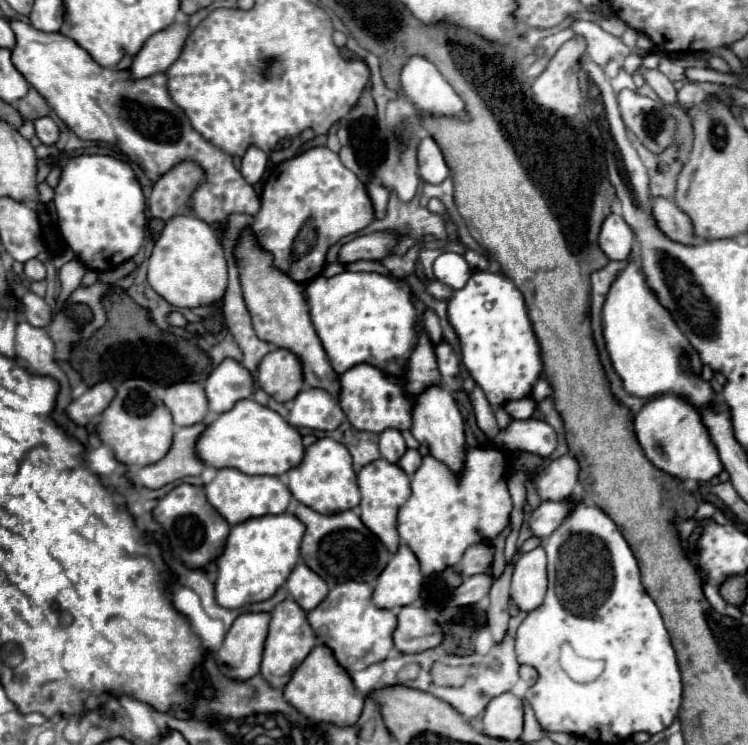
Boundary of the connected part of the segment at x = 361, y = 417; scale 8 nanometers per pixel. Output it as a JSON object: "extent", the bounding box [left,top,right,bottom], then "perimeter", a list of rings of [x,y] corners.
{"extent":[339,328,441,432],"perimeter":[[[421,328],[417,332],[417,344],[415,344],[415,348],[411,352],[405,374],[389,376],[389,374],[381,372],[379,368],[375,368],[371,364],[357,364],[355,368],[341,374],[339,380],[341,380],[339,404],[341,404],[347,420],[357,430],[383,432],[387,428],[395,428],[395,430],[403,432],[403,430],[411,430],[411,424],[413,424],[411,412],[413,412],[415,398],[421,392],[425,392],[425,388],[439,386],[441,384],[441,372],[437,368],[435,346],[431,344],[427,330]]]}

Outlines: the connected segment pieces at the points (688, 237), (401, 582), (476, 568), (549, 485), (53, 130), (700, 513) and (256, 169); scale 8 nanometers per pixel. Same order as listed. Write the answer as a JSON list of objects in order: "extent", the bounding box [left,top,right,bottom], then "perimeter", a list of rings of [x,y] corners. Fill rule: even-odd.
[{"extent":[651,198,695,244],"perimeter":[[[651,198],[653,206],[653,218],[659,226],[659,230],[673,242],[679,244],[695,244],[691,220],[667,198]]]},{"extent":[373,544,421,608],"perimeter":[[[401,544],[391,562],[383,568],[381,576],[377,576],[373,584],[373,604],[377,608],[401,608],[419,598],[421,590],[421,570],[419,562],[409,550],[409,546]]]},{"extent":[455,542,495,576],"perimeter":[[[481,542],[465,550],[461,562],[455,566],[455,570],[463,576],[473,576],[485,572],[485,568],[491,564],[495,554],[495,546],[491,542]]]},{"extent":[535,454,579,502],"perimeter":[[[565,454],[557,460],[553,460],[537,478],[535,478],[535,490],[541,498],[541,502],[559,502],[573,494],[575,484],[579,476],[579,464],[573,456]]]},{"extent":[35,116,59,144],"perimeter":[[[49,116],[37,118],[35,120],[35,130],[37,130],[37,136],[43,144],[55,144],[57,138],[59,138],[59,128],[53,122],[53,118],[49,118]]]},{"extent":[694,501,716,523],"perimeter":[[[704,501],[698,508],[694,517],[697,520],[697,522],[702,523],[706,520],[711,519],[715,511],[716,507],[712,503]]]},{"extent":[241,146,267,184],"perimeter":[[[251,146],[241,160],[241,174],[249,184],[257,184],[267,170],[267,154],[257,146]]]}]

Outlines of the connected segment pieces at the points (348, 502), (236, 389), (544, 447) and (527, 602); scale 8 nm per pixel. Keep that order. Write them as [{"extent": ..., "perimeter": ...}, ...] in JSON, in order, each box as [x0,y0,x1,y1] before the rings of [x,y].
[{"extent":[287,438,361,514],"perimeter":[[[319,438],[315,444],[305,448],[305,456],[301,464],[287,472],[287,480],[289,480],[289,490],[293,498],[297,498],[301,504],[321,514],[351,510],[361,500],[361,494],[357,488],[357,476],[351,466],[351,454],[343,444],[331,438]]]},{"extent":[205,358,255,414],"perimeter":[[[227,358],[223,360],[207,378],[205,394],[209,410],[213,414],[223,414],[235,406],[237,400],[249,398],[255,392],[253,376],[239,362]]]},{"extent":[491,420,557,458],"perimeter":[[[511,420],[507,428],[499,430],[499,434],[491,440],[501,450],[523,450],[533,452],[541,458],[551,456],[557,446],[555,430],[543,420]]]},{"extent":[511,546,547,610],"perimeter":[[[541,546],[521,554],[511,578],[511,598],[519,610],[535,610],[547,592],[547,556]]]}]

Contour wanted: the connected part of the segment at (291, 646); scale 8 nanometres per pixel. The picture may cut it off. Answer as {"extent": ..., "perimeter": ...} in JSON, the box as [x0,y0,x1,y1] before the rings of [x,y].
{"extent":[261,600,315,688],"perimeter":[[[283,600],[271,612],[269,634],[265,640],[263,662],[261,662],[261,676],[269,682],[269,686],[283,688],[291,680],[291,674],[295,672],[295,668],[305,660],[305,656],[313,648],[315,648],[315,636],[313,636],[311,626],[307,624],[305,612],[293,600]]]}

